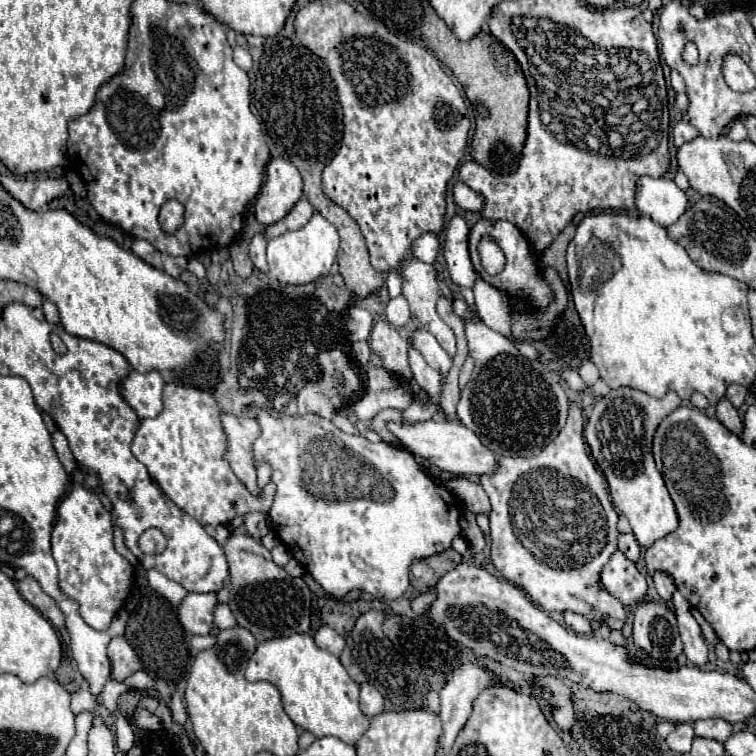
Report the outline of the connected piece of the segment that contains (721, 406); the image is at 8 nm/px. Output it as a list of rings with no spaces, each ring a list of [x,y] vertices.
[[[721,398],[719,404],[717,404],[717,420],[721,424],[725,424],[733,434],[741,436],[743,432],[743,424],[741,424],[741,418],[737,414],[737,408],[727,400],[727,398]]]

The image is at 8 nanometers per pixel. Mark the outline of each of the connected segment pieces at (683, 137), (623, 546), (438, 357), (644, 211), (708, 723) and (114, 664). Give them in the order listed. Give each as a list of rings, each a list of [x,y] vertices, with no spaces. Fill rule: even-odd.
[[[685,120],[677,122],[675,128],[673,128],[673,142],[675,142],[677,148],[679,148],[681,144],[685,144],[685,142],[697,138],[697,136],[699,136],[699,132],[697,132],[689,122],[685,122]]]
[[[629,532],[619,536],[619,550],[621,550],[621,552],[625,552],[625,556],[629,556],[629,560],[633,560],[633,562],[637,562],[637,560],[639,560],[639,554],[641,554],[639,544],[637,544],[637,540],[635,540],[635,538],[631,538],[631,536],[629,536]]]
[[[419,328],[419,330],[411,332],[411,344],[423,354],[423,358],[427,360],[429,366],[437,368],[441,372],[441,376],[447,376],[447,372],[451,368],[451,358],[439,346],[439,342],[435,340],[433,334],[429,334],[427,330],[421,330]]]
[[[643,176],[635,186],[635,206],[641,216],[653,218],[661,226],[673,224],[687,208],[689,200],[671,178]]]
[[[719,718],[697,720],[693,726],[695,726],[695,736],[713,738],[713,740],[719,740],[719,742],[725,742],[733,732],[733,726],[727,720],[719,720]]]
[[[115,636],[109,642],[109,660],[111,660],[111,676],[117,682],[123,682],[137,670],[143,670],[137,652],[131,648],[125,636]]]

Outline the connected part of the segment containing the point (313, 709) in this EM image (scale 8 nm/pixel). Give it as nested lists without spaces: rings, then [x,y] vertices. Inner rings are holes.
[[[293,634],[287,638],[271,638],[257,644],[257,650],[249,658],[245,678],[249,682],[267,680],[277,686],[281,692],[285,714],[303,730],[311,732],[313,736],[337,736],[347,744],[357,744],[357,740],[363,736],[363,732],[369,728],[369,718],[359,710],[359,684],[347,674],[347,670],[341,666],[339,658],[317,648],[311,634]]]

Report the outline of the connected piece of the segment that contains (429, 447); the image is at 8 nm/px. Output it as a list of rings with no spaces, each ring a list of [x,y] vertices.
[[[427,420],[427,422],[419,422],[419,424],[389,424],[389,430],[401,440],[401,444],[411,452],[411,454],[419,454],[425,460],[429,460],[431,464],[435,464],[437,468],[451,472],[455,476],[459,474],[475,474],[475,476],[483,476],[483,474],[495,474],[497,468],[497,456],[479,440],[479,436],[469,430],[465,424],[457,422],[457,420]]]

